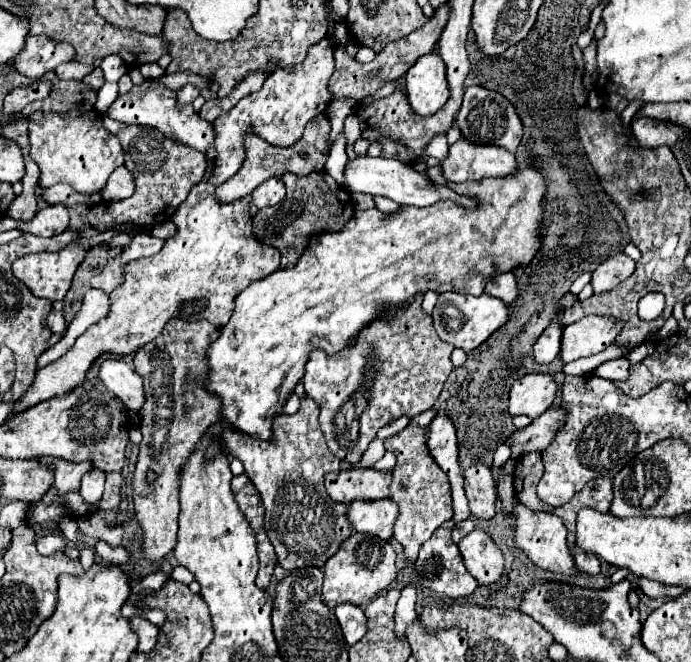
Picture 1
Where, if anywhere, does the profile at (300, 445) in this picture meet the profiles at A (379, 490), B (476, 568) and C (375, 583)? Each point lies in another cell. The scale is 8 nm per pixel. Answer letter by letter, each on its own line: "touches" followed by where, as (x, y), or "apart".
A: touches (326, 490)
B: apart
C: touches (338, 549)

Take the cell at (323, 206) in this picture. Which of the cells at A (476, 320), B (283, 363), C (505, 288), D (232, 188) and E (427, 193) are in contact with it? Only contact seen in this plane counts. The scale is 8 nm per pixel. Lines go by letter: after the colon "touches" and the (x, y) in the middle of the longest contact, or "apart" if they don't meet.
A: apart
B: touches (312, 237)
C: apart
D: touches (301, 175)
E: touches (347, 188)

